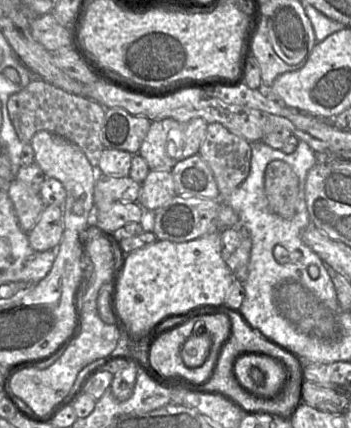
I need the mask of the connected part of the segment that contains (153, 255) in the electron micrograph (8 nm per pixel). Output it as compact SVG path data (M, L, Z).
M213 229L206 235L183 243L157 240L154 244L130 252L118 284L117 310L125 324L127 333L133 338L148 336L149 343L155 333L162 329L159 324L167 318L190 315L198 307L223 303L228 289L235 281L232 272L222 257L221 229Z

